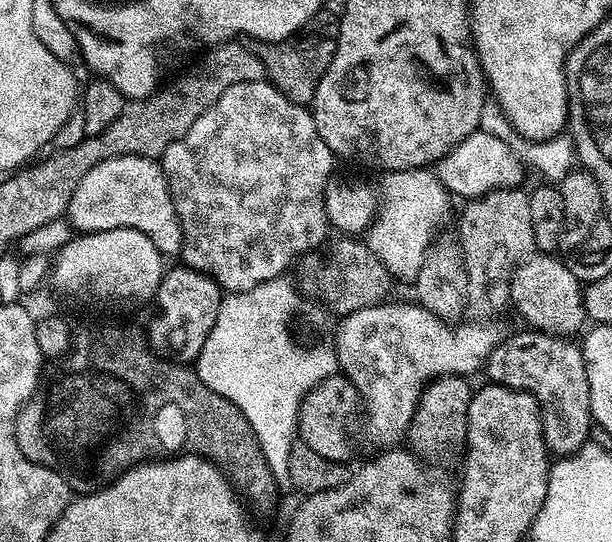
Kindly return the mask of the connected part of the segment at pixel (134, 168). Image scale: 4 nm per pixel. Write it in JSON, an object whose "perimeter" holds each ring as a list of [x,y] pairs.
{"perimeter":[[[120,155],[111,157],[107,161],[99,161],[95,169],[91,169],[79,181],[75,193],[69,202],[67,220],[72,230],[77,233],[88,233],[90,231],[110,231],[111,229],[135,229],[143,233],[159,249],[162,256],[176,256],[181,249],[181,226],[179,217],[175,213],[173,198],[167,185],[165,170],[156,158],[147,155]]]}

